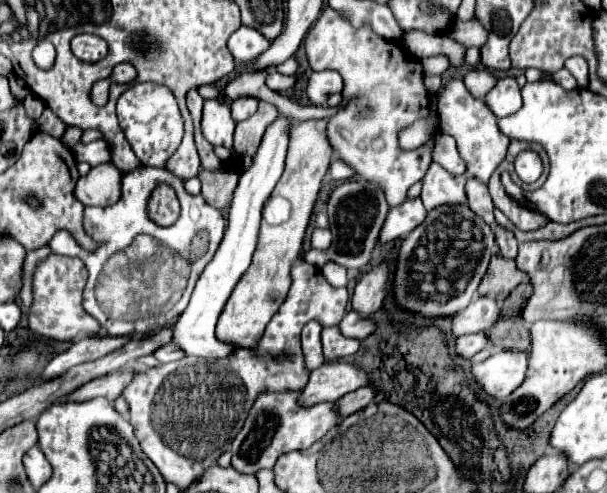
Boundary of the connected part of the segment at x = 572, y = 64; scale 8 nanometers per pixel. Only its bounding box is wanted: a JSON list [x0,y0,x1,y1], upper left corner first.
[566,56,588,88]

